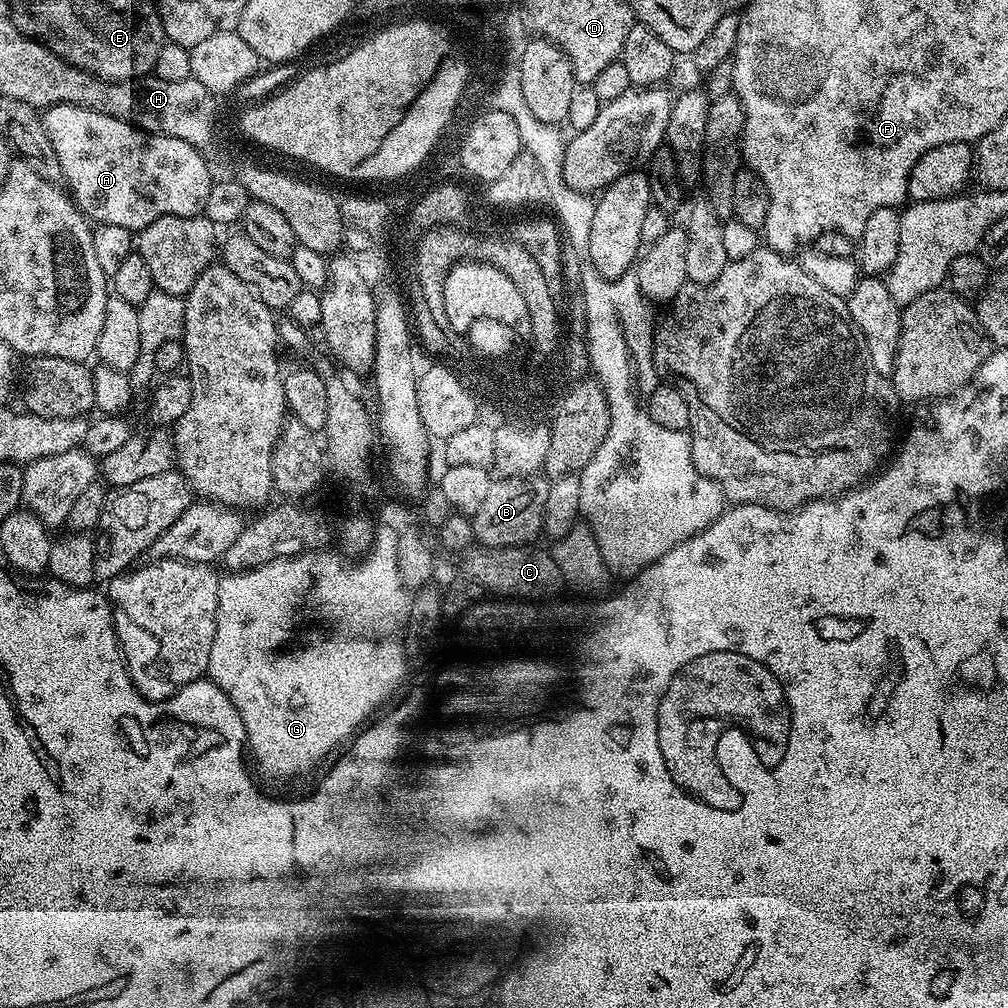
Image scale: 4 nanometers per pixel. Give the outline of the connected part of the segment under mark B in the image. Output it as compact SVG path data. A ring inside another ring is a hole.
M537 478L493 479L486 486L486 494L474 506L469 518L472 539L478 545L490 544L493 549L507 544L516 544L519 540L535 537L540 531L540 515L542 514L542 494L545 481Z

